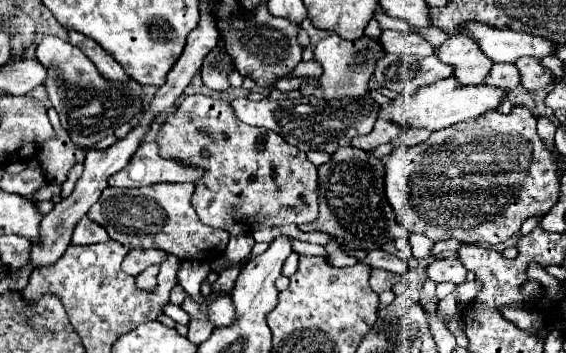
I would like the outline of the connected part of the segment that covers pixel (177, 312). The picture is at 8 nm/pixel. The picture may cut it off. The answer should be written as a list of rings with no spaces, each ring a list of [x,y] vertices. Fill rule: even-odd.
[[[168,305],[166,307],[166,315],[172,319],[172,321],[176,321],[178,325],[188,325],[190,323],[190,317],[188,317],[188,313],[182,309],[182,307],[178,307],[178,305]]]

